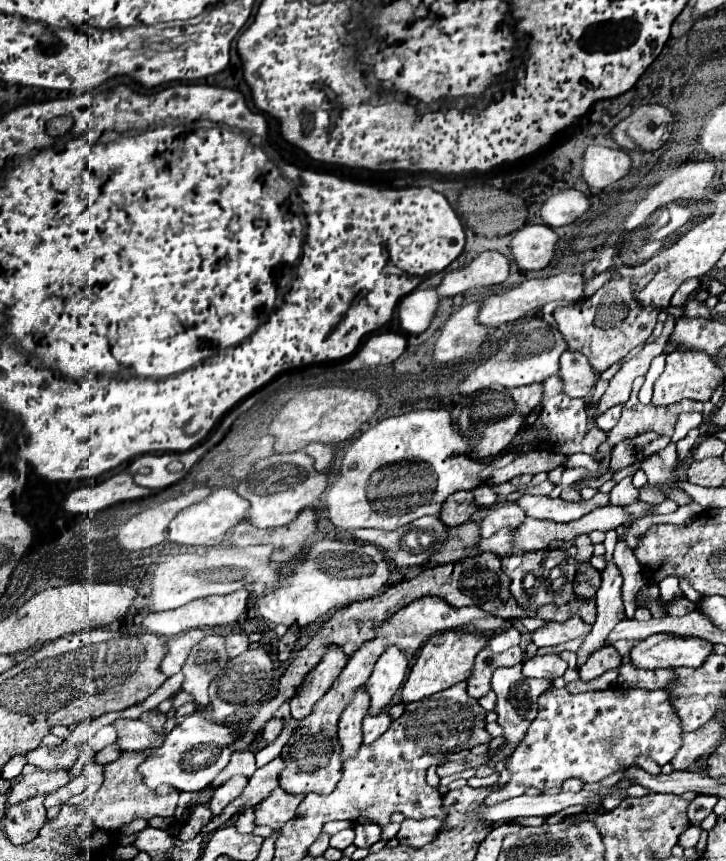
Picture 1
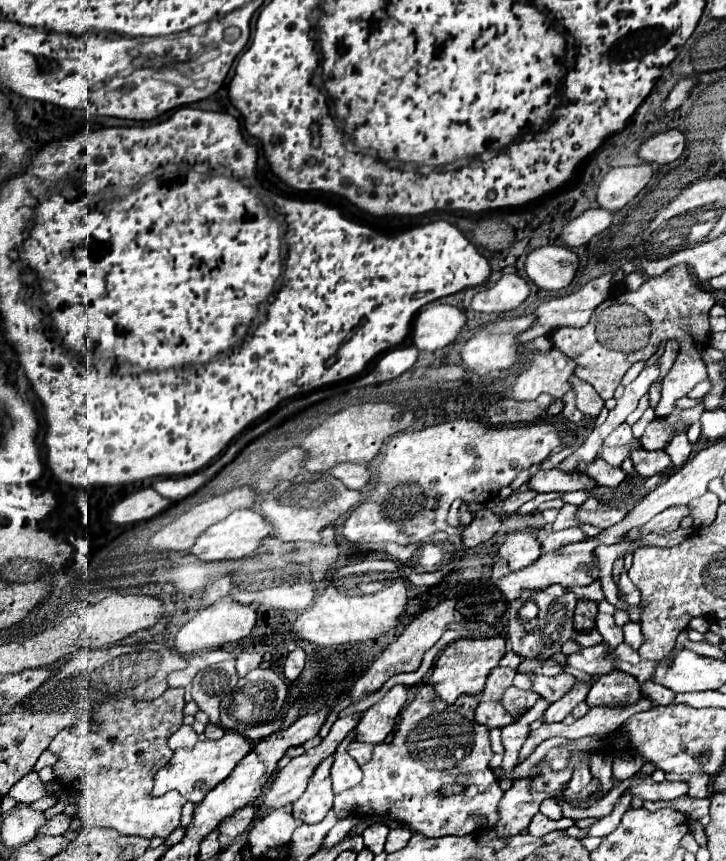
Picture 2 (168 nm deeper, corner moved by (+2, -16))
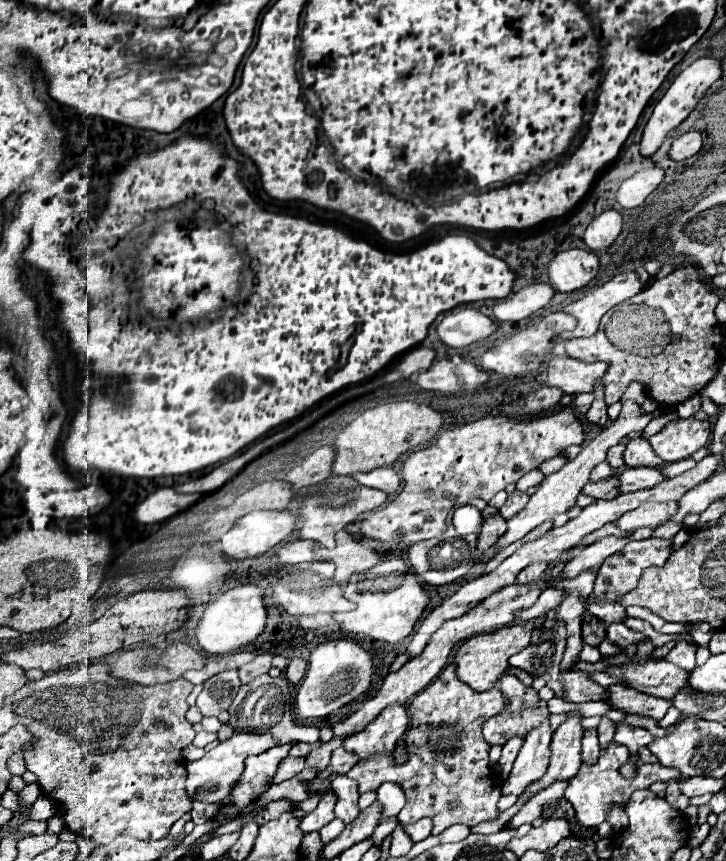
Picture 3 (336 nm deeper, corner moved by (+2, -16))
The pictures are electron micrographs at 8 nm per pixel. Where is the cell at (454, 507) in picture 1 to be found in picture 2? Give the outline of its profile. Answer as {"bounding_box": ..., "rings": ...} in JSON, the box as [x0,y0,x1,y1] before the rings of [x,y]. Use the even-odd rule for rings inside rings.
{"bounding_box":[463,508,501,548],"rings":[[[483,508],[475,512],[475,520],[463,530],[463,544],[467,548],[481,546],[499,532],[499,526],[501,526],[501,516],[497,516],[489,508]]]}

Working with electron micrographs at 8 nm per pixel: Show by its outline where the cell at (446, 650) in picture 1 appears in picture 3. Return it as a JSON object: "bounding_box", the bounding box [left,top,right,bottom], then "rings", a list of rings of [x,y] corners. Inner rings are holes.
{"bounding_box":[453,616,545,692],"rings":[[[543,616],[537,618],[537,620],[529,620],[527,624],[513,624],[513,626],[505,626],[501,630],[495,630],[495,632],[487,632],[487,634],[477,634],[469,640],[465,640],[455,658],[453,658],[453,664],[455,664],[455,674],[461,682],[465,682],[467,686],[471,686],[473,690],[477,692],[483,692],[483,690],[489,690],[495,686],[497,682],[497,676],[501,672],[505,672],[507,668],[507,660],[511,654],[517,654],[521,648],[525,648],[525,644],[529,644],[531,640],[531,632],[533,628],[537,628],[537,624],[541,624],[541,620],[545,620]]]}

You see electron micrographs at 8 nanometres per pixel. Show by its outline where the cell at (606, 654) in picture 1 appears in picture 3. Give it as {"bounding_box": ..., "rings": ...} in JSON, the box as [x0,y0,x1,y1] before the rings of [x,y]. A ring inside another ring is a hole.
{"bounding_box":[607,684,671,720],"rings":[[[613,684],[609,690],[607,704],[615,710],[625,710],[625,714],[641,714],[641,716],[651,716],[655,720],[661,720],[671,706],[669,700],[637,692],[635,688]]]}

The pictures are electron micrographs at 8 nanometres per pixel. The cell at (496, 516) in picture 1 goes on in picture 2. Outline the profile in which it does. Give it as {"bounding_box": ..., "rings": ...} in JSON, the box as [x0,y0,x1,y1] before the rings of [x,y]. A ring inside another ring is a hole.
{"bounding_box":[499,530,541,572],"rings":[[[527,530],[507,534],[505,542],[499,546],[499,558],[505,558],[509,562],[511,572],[527,568],[539,556],[541,556],[541,544],[537,544],[537,538]]]}

